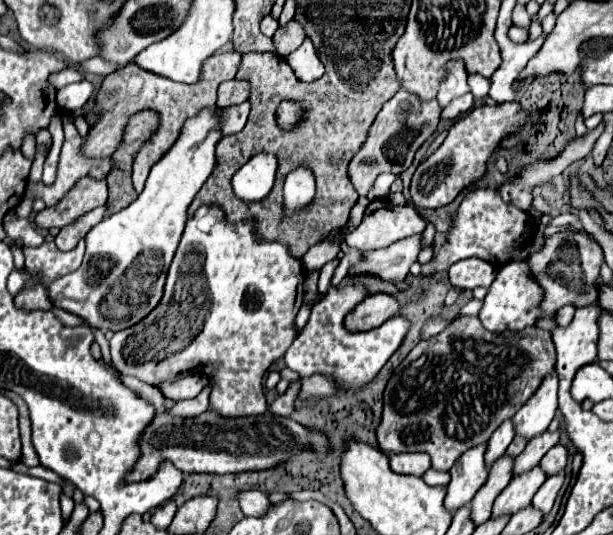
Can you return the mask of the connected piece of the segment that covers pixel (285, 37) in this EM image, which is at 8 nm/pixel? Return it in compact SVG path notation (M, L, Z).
M291 22L285 28L277 28L277 34L271 40L277 53L286 56L301 46L305 40L305 34L303 34L303 28L299 24Z

